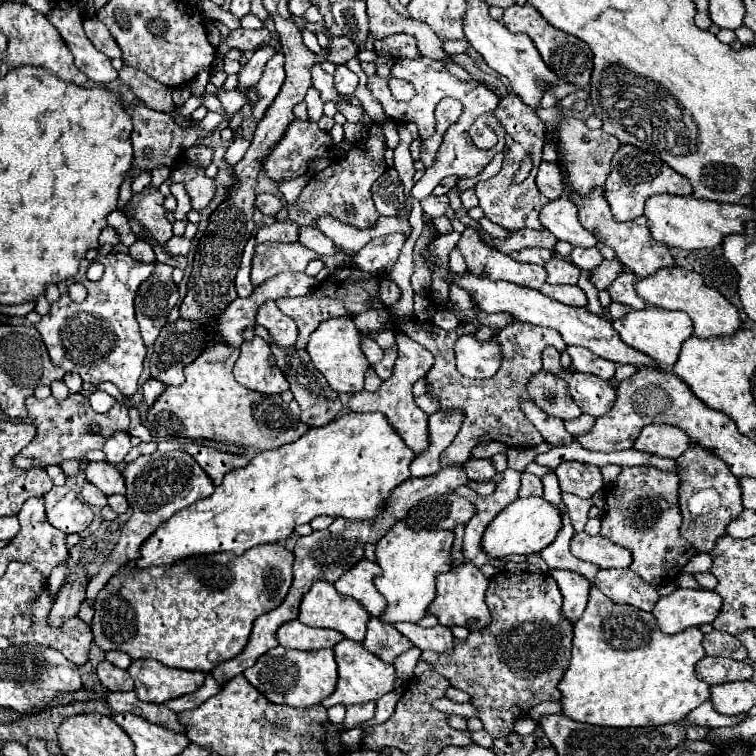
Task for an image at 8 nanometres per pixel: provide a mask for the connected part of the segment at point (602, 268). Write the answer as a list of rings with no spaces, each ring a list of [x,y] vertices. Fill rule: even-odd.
[[[616,258],[614,260],[602,260],[602,264],[596,266],[590,272],[590,282],[594,282],[596,290],[606,290],[610,280],[620,276],[620,272],[622,272],[622,266],[620,266],[620,262]]]

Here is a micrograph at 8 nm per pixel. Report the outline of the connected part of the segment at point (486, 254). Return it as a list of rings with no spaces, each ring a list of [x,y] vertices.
[[[466,228],[462,232],[456,248],[464,256],[470,274],[488,276],[490,280],[504,280],[534,290],[546,282],[544,266],[516,262],[514,258],[486,246],[474,228]]]

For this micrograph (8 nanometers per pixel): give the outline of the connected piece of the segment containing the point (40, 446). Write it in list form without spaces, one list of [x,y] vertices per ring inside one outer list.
[[[70,394],[66,400],[56,400],[54,396],[46,400],[28,398],[28,416],[26,422],[36,426],[36,438],[32,444],[16,456],[16,466],[20,468],[46,468],[50,464],[62,464],[64,460],[84,460],[86,450],[96,450],[104,446],[104,440],[118,430],[128,430],[130,418],[128,408],[124,404],[114,404],[112,410],[98,414],[90,408],[88,398],[82,394]]]

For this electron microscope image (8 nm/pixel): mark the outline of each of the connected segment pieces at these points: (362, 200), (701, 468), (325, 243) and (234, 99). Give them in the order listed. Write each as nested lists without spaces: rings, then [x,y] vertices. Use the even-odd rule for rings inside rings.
[[[370,126],[370,140],[368,142],[356,142],[350,152],[346,152],[340,160],[330,164],[326,170],[316,174],[306,184],[302,194],[298,196],[296,204],[288,204],[288,218],[300,226],[316,226],[316,220],[322,216],[332,216],[344,224],[350,224],[354,228],[370,228],[378,220],[376,206],[372,202],[370,188],[376,182],[376,178],[382,176],[386,170],[384,162],[384,138],[380,134],[380,126]]]
[[[690,444],[690,448],[676,460],[676,464],[680,474],[680,488],[678,488],[678,504],[682,512],[680,534],[698,552],[710,552],[716,540],[726,534],[726,526],[730,524],[730,520],[744,510],[740,482],[718,456],[708,454],[698,444]]]
[[[300,228],[300,242],[318,254],[334,254],[336,252],[334,242],[328,236],[324,236],[318,228]]]
[[[222,92],[218,98],[220,98],[220,102],[226,106],[226,110],[230,114],[238,112],[242,106],[248,104],[248,98],[244,94],[240,94],[240,92]]]

